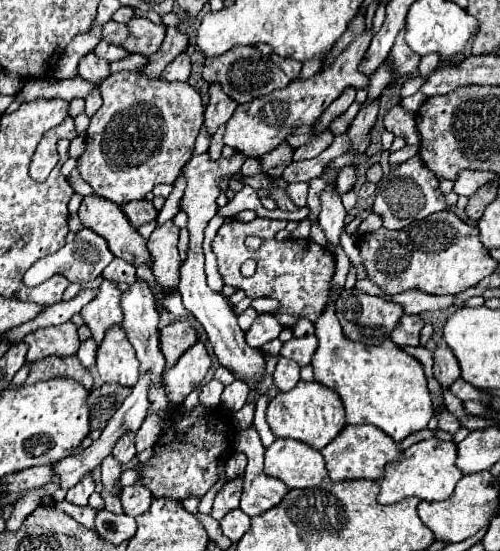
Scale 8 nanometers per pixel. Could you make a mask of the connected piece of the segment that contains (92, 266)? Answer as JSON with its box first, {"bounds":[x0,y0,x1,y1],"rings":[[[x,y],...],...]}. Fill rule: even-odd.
{"bounds":[24,229,114,287],"rings":[[[80,229],[78,233],[76,233],[76,237],[74,237],[74,241],[70,241],[70,243],[66,243],[62,249],[58,249],[56,253],[52,253],[52,255],[48,255],[48,257],[44,257],[44,259],[40,259],[40,261],[36,261],[26,273],[24,273],[24,285],[28,285],[28,287],[36,287],[36,285],[40,285],[40,283],[44,283],[46,279],[50,279],[52,275],[64,275],[70,283],[80,283],[80,285],[84,285],[84,283],[90,283],[90,281],[94,281],[96,277],[100,277],[102,275],[102,271],[104,271],[104,267],[108,267],[110,265],[110,261],[114,259],[114,255],[112,255],[112,251],[108,249],[108,243],[100,237],[100,235],[96,235],[94,231],[90,231],[90,229]]]}

